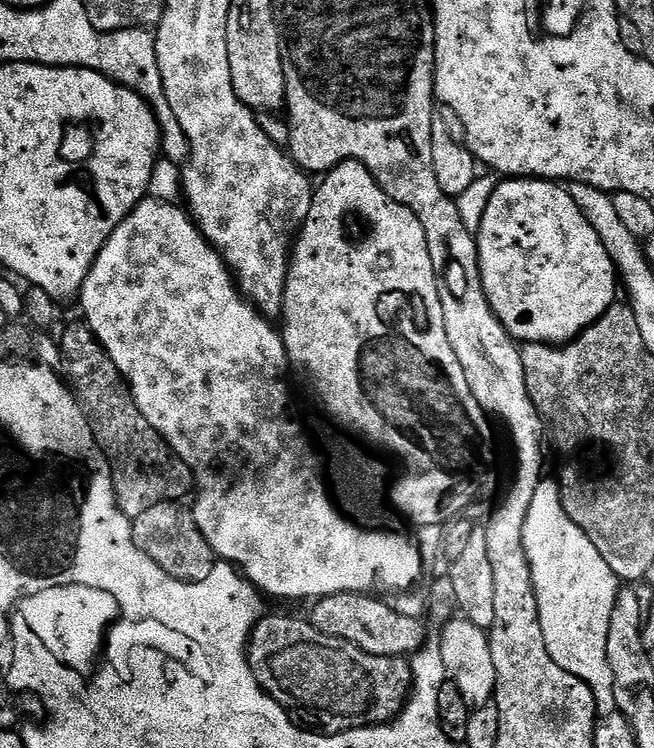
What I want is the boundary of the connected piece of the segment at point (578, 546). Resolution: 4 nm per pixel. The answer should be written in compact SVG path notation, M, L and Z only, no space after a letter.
M560 506L554 507L547 513L547 519L540 524L538 533L539 539L544 539L544 544L532 544L528 550L529 566L532 570L533 586L536 589L538 598L538 614L540 615L540 624L542 626L542 638L546 638L546 650L550 650L550 658L554 658L554 662L558 662L558 666L562 666L562 670L566 670L570 674L574 674L574 678L582 678L582 682L586 682L586 686L592 688L594 694L594 702L596 703L597 717L603 718L614 712L616 707L614 694L612 693L612 683L614 675L610 670L610 663L607 662L607 631L610 630L610 614L614 611L616 595L618 591L618 581L614 573L610 570L610 566L606 566L606 558L596 555L596 547L594 542L590 542L590 538L586 538L586 534L574 523Z

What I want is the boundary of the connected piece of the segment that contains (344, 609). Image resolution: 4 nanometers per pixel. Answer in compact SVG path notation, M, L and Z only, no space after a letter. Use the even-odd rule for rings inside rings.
M339 592L329 596L319 597L313 603L312 614L308 616L308 621L319 633L326 634L330 638L342 638L354 646L358 646L363 652L378 652L386 656L411 657L423 645L426 624L423 619L406 617L384 600L379 600L379 595L367 592Z

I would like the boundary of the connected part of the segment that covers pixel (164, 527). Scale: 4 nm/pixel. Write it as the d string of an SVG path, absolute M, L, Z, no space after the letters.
M165 502L154 506L148 512L141 511L137 515L139 517L132 520L132 533L138 550L145 552L151 560L158 558L158 562L168 564L176 558L178 552L182 554L182 550L184 550L186 568L170 568L170 570L166 570L166 574L170 574L175 580L180 580L184 584L197 584L210 578L210 574L218 562L218 556L214 548L212 552L213 541L196 525L195 515L189 509L187 512L186 509L179 508L180 506L176 502Z

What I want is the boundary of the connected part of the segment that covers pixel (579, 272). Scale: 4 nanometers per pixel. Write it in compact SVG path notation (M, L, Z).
M504 178L487 203L480 232L475 235L480 255L480 277L486 298L502 326L521 345L563 346L617 303L618 273L606 247L587 222L569 189L551 180Z

